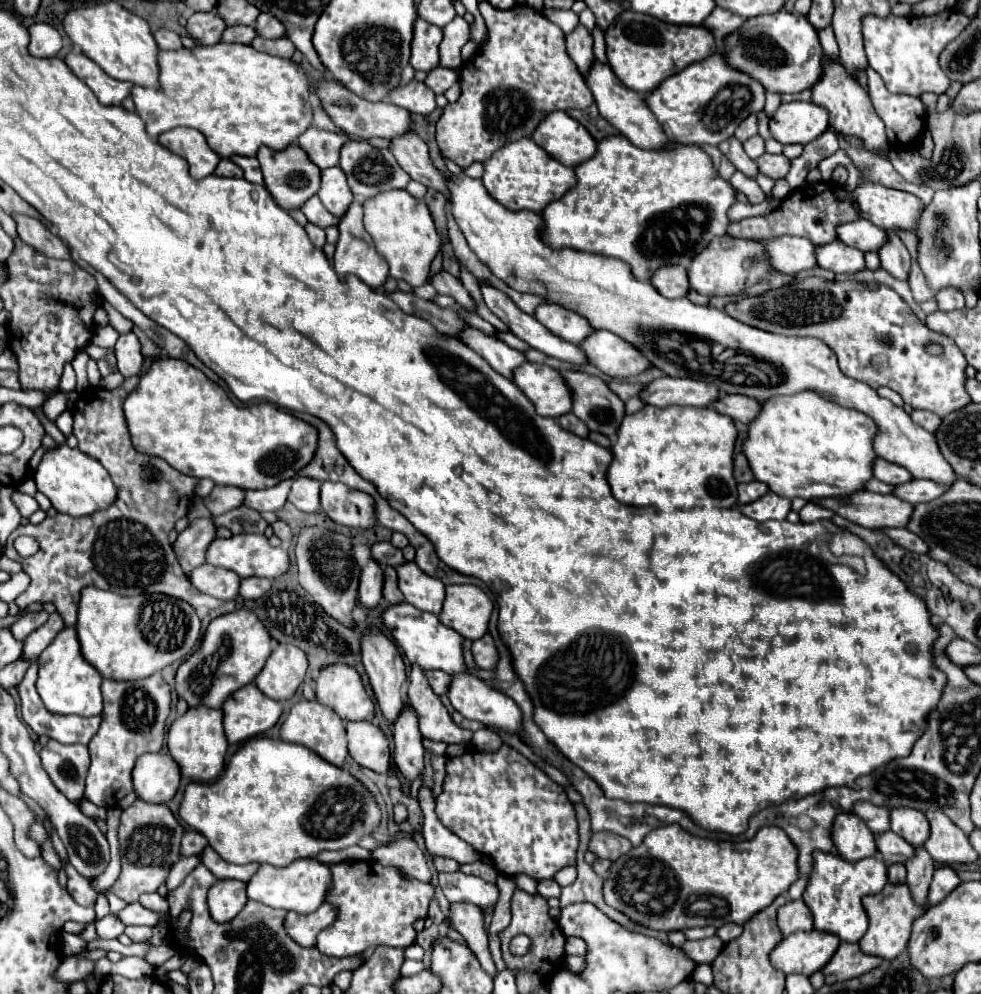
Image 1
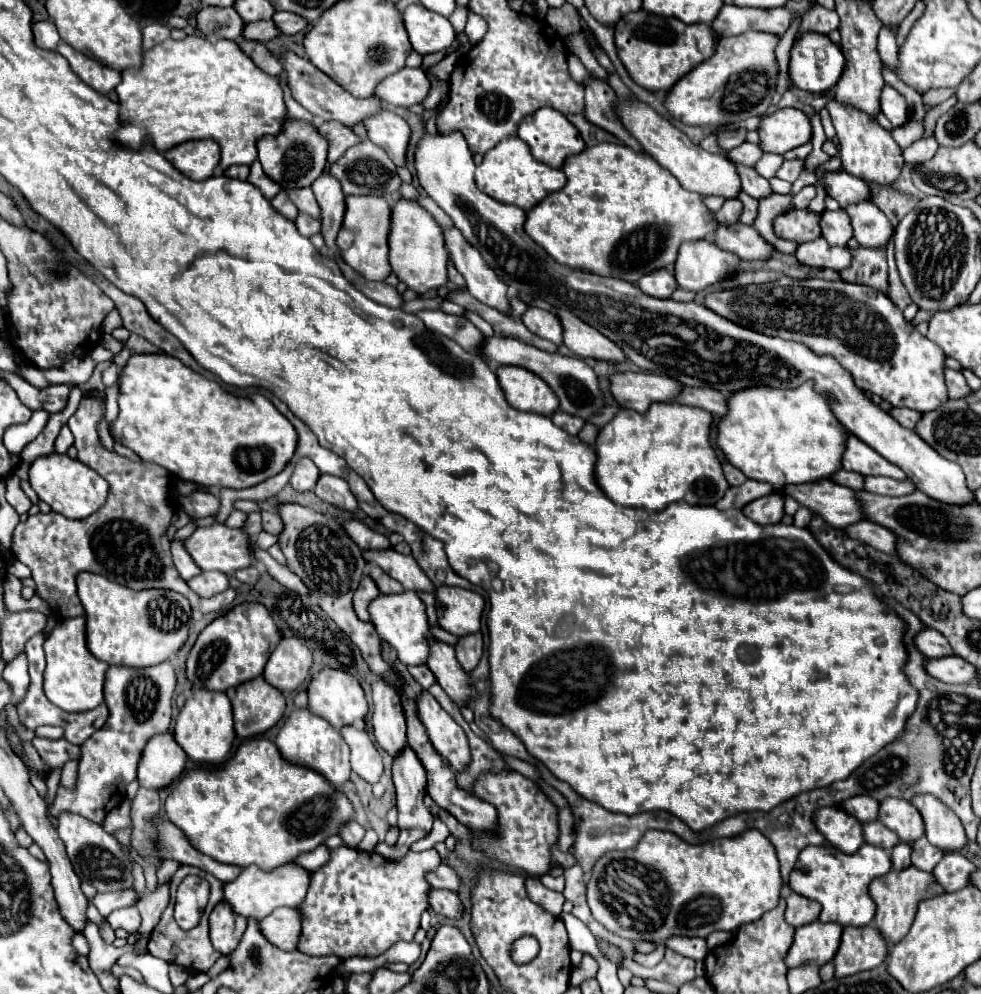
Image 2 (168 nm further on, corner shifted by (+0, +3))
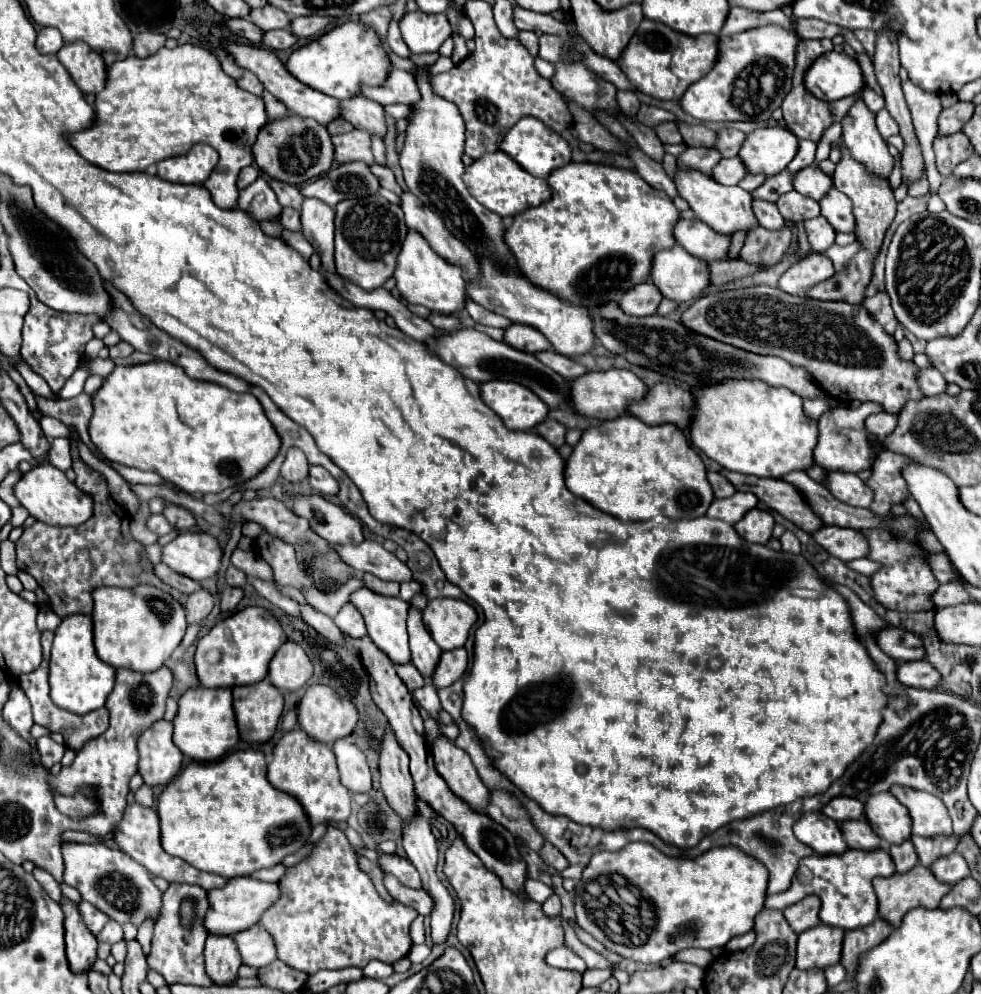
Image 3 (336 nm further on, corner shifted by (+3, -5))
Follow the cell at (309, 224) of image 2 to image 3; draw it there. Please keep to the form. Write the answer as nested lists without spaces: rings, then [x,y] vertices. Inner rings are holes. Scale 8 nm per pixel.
[[[285,208],[281,212],[281,224],[285,230],[291,230],[291,232],[299,232],[301,230],[301,216],[297,210],[293,208]]]

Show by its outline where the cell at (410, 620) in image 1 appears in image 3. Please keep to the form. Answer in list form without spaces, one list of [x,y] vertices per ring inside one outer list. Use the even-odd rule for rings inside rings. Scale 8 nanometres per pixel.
[[[359,588],[357,592],[353,592],[349,596],[349,600],[363,614],[365,626],[367,626],[367,634],[375,642],[375,646],[379,650],[383,650],[391,658],[393,664],[407,664],[407,662],[411,662],[411,650],[409,650],[409,644],[407,644],[407,628],[405,628],[411,604],[403,602],[399,598],[389,598],[389,596],[375,594],[369,588]]]

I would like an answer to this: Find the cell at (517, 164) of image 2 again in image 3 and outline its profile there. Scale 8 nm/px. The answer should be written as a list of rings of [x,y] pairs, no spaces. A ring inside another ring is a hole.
[[[497,150],[493,154],[487,154],[487,156],[481,156],[479,160],[475,160],[465,170],[463,182],[473,198],[477,198],[485,208],[489,208],[491,212],[495,212],[503,218],[513,218],[515,214],[521,214],[527,208],[533,208],[551,198],[551,188],[549,188],[547,180],[531,176],[503,150]]]

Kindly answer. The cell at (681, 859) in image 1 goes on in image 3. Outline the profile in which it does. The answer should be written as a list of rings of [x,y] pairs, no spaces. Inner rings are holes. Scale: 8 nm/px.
[[[631,842],[627,848],[617,850],[617,852],[597,852],[587,868],[583,870],[583,878],[577,886],[575,894],[575,914],[577,914],[577,924],[587,930],[593,938],[597,938],[607,950],[617,952],[623,958],[631,958],[637,962],[645,964],[657,964],[665,960],[667,956],[673,956],[685,948],[719,948],[725,946],[733,936],[745,934],[753,928],[755,916],[763,910],[765,898],[767,898],[767,884],[769,884],[769,872],[767,868],[753,856],[745,854],[741,848],[735,846],[721,846],[721,848],[711,848],[705,854],[697,858],[673,858],[663,852],[659,852],[655,846],[649,842]],[[603,874],[623,874],[631,884],[639,886],[643,892],[643,898],[651,902],[651,914],[645,912],[645,916],[633,916],[623,912],[621,908],[615,906],[611,910],[607,904],[611,904],[609,898],[603,900],[599,894],[597,900],[587,900],[587,886],[597,880]]]

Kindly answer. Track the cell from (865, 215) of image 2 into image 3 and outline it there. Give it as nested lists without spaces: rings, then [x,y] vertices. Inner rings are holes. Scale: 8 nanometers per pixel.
[[[833,188],[821,202],[821,216],[825,216],[837,232],[855,234],[855,216],[851,210],[851,200]]]

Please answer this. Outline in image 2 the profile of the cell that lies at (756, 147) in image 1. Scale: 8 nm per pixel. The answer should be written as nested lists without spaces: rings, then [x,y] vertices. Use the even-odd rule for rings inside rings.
[[[744,142],[744,144],[740,144],[738,148],[730,150],[730,152],[726,154],[726,158],[728,158],[730,162],[734,162],[734,164],[742,164],[742,166],[754,168],[762,154],[764,154],[764,152],[758,148],[758,144],[748,144],[748,142]]]

